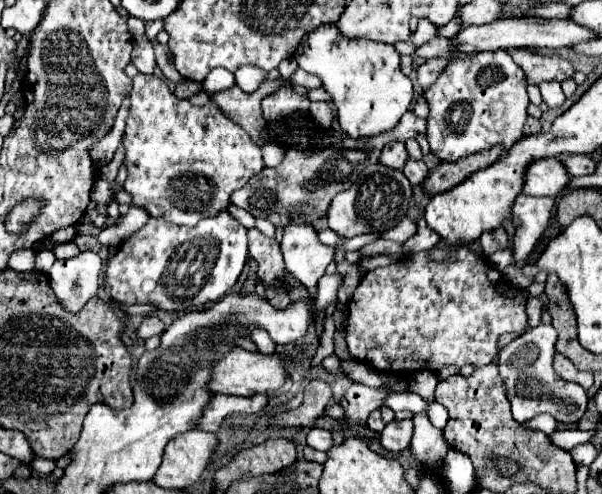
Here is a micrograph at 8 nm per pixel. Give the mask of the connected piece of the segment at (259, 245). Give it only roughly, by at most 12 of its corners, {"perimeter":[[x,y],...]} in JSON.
{"perimeter":[[249,228],[249,254],[259,264],[257,276],[265,286],[287,270],[279,242]]}

